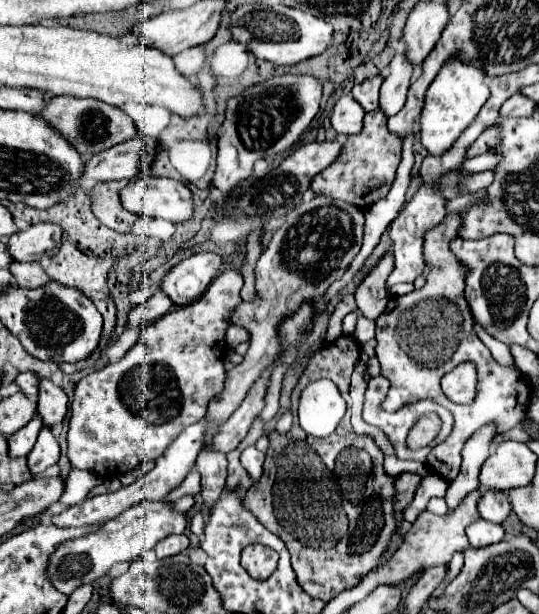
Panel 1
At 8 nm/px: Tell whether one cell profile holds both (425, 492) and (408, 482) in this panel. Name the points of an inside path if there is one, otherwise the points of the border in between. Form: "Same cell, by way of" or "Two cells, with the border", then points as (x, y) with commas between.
Two cells, with the border (404, 520), (403, 511), (415, 498), (415, 493), (421, 486), (422, 478)

